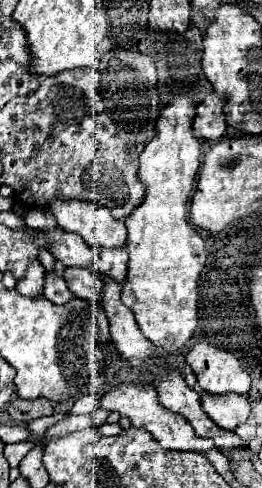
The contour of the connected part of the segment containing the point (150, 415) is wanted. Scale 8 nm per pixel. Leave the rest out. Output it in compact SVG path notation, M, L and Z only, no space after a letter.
M131 383L117 385L100 400L100 405L109 411L121 413L121 417L127 417L133 423L133 427L137 427L137 429L143 427L145 431L149 431L155 437L155 441L161 445L161 449L165 449L165 451L195 451L195 453L199 453L199 437L195 435L189 421L185 417L175 415L173 411L165 409L157 399L157 391L151 387L141 387L141 385L131 385Z

